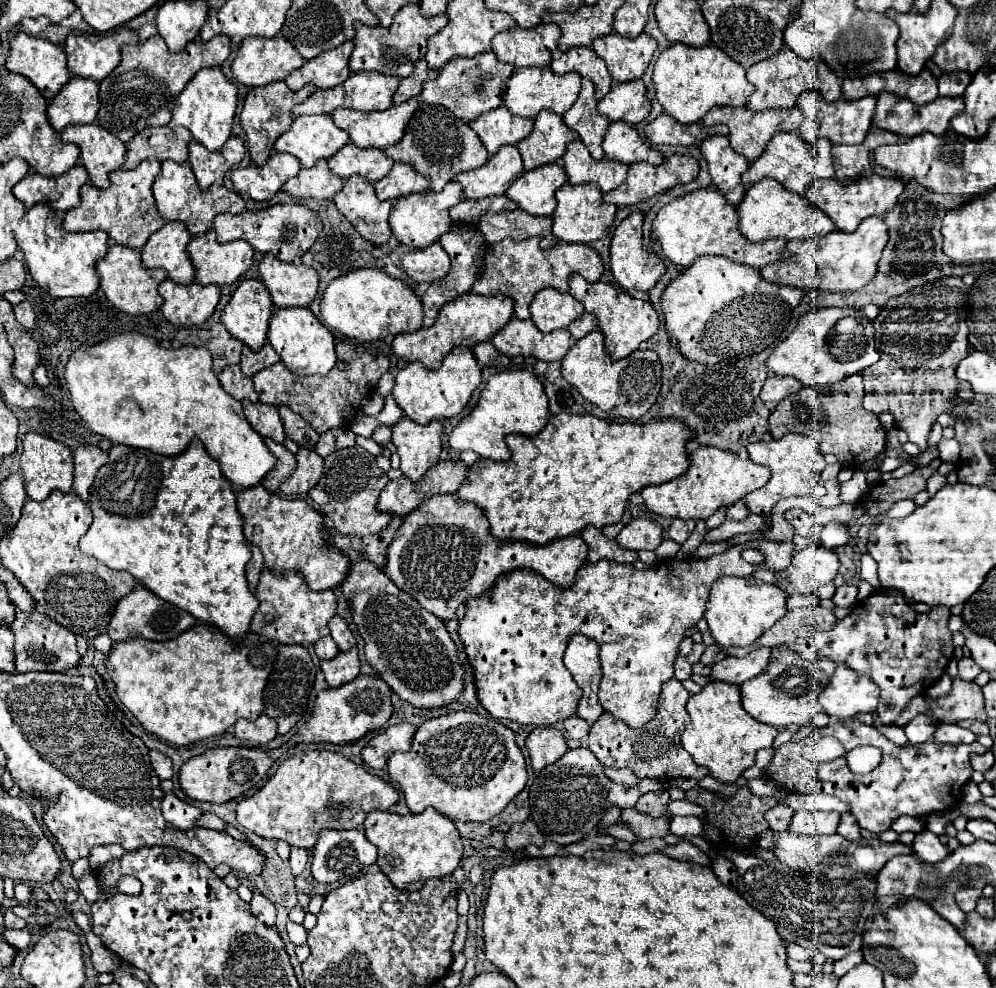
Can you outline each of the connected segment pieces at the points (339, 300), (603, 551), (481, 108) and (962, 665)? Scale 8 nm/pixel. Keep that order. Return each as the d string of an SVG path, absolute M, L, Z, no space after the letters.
M377 269L349 271L331 281L323 293L321 315L327 327L365 343L381 341L387 335L415 333L423 325L423 309L415 291L403 281Z
M585 527L581 531L581 537L585 539L589 547L589 563L597 563L601 559L611 559L615 563L635 563L637 561L637 551L629 551L619 547L615 539L609 539L601 533L599 527Z
M487 51L483 55L475 55L471 59L463 59L463 57L453 57L437 75L437 79L433 81L425 81L423 83L423 91L421 91L421 99L427 105L441 105L451 109L451 113L469 123L473 119L477 119L481 113L491 111L495 107L499 107L501 97L505 93L505 83L513 73L513 65L501 63L497 61L493 51Z
M963 657L959 659L959 677L963 681L973 681L979 675L979 667L975 667L975 661L971 657Z

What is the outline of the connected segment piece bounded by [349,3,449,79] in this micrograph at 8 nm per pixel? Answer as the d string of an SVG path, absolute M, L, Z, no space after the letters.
M417 3L405 5L393 19L393 25L389 29L377 25L377 27L367 27L363 23L355 23L355 49L349 59L349 67L353 73L357 71L379 71L385 75L397 75L397 77L407 77L415 63L425 57L427 51L427 39L435 33L439 33L445 25L449 23L449 17L445 13L435 15L435 17L423 17L419 11Z

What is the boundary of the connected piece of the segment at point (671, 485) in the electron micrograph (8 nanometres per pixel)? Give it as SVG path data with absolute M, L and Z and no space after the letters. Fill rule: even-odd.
M699 447L689 455L689 471L683 477L671 479L669 483L649 485L641 491L641 497L649 511L663 517L679 519L707 519L719 507L729 507L747 493L763 487L771 473L763 465L755 465L749 459L739 459L735 453L719 451L717 447Z

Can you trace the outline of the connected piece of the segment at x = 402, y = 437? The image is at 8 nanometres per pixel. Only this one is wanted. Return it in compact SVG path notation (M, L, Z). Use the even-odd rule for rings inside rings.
M401 417L393 425L393 445L401 457L401 471L407 479L421 479L427 469L439 461L441 453L441 433L439 421L419 425L409 417Z

